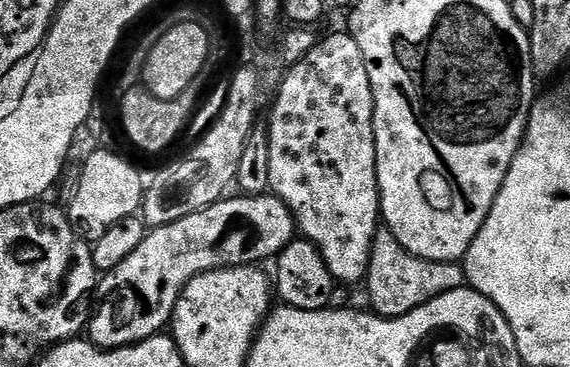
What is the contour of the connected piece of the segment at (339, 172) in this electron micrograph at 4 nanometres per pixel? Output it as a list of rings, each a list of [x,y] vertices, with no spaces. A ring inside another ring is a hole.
[[[350,32],[331,33],[324,41],[323,38],[316,40],[315,46],[284,73],[287,74],[279,85],[279,94],[271,109],[271,121],[267,125],[270,192],[280,198],[272,195],[227,195],[193,215],[185,215],[185,219],[177,219],[177,223],[151,229],[141,239],[133,255],[102,274],[97,285],[99,306],[96,309],[94,306],[89,321],[91,344],[100,349],[124,349],[127,345],[162,334],[168,328],[183,288],[198,273],[210,273],[213,269],[238,269],[241,265],[255,267],[263,263],[259,261],[270,262],[278,258],[279,253],[296,240],[295,221],[303,232],[300,234],[313,242],[317,251],[321,251],[336,282],[355,287],[358,281],[360,284],[366,278],[375,232],[381,227],[381,214],[375,166],[373,87],[369,83],[369,71],[365,71],[361,47],[357,47],[357,39],[353,39]],[[298,109],[299,121],[287,121],[287,112],[295,113]]]

